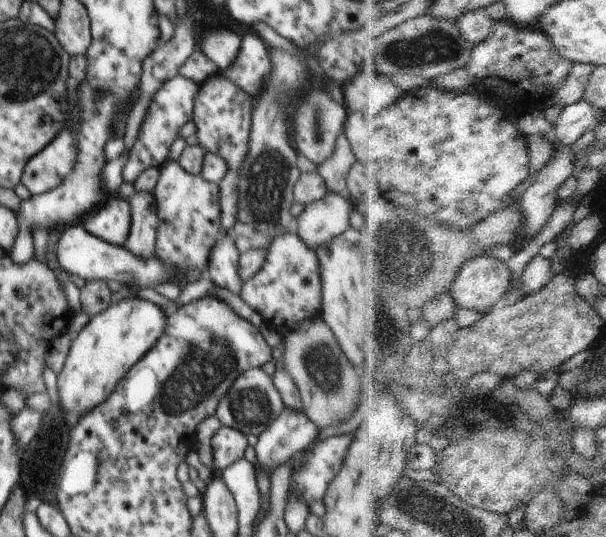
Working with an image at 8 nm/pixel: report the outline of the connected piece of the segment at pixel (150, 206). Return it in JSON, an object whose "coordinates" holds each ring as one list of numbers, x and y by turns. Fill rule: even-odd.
{"coordinates":[[147,190,147,192,136,192,126,200,130,203,132,223,124,247,136,257,150,259,155,256,159,226,155,196]]}

